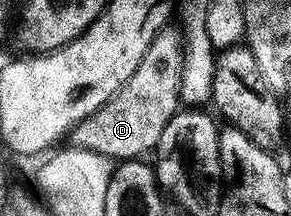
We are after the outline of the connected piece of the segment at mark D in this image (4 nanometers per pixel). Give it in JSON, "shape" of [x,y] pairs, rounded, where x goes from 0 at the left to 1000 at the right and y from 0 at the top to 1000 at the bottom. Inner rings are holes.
{"shape":[[[591,106],[557,120],[529,162],[460,347],[447,347],[423,403],[347,505],[323,514],[323,532],[254,583],[241,620],[244,685],[323,699],[399,755],[519,713],[543,644],[557,644],[570,569],[584,569],[584,551],[622,500],[629,287],[629,148]]]}

